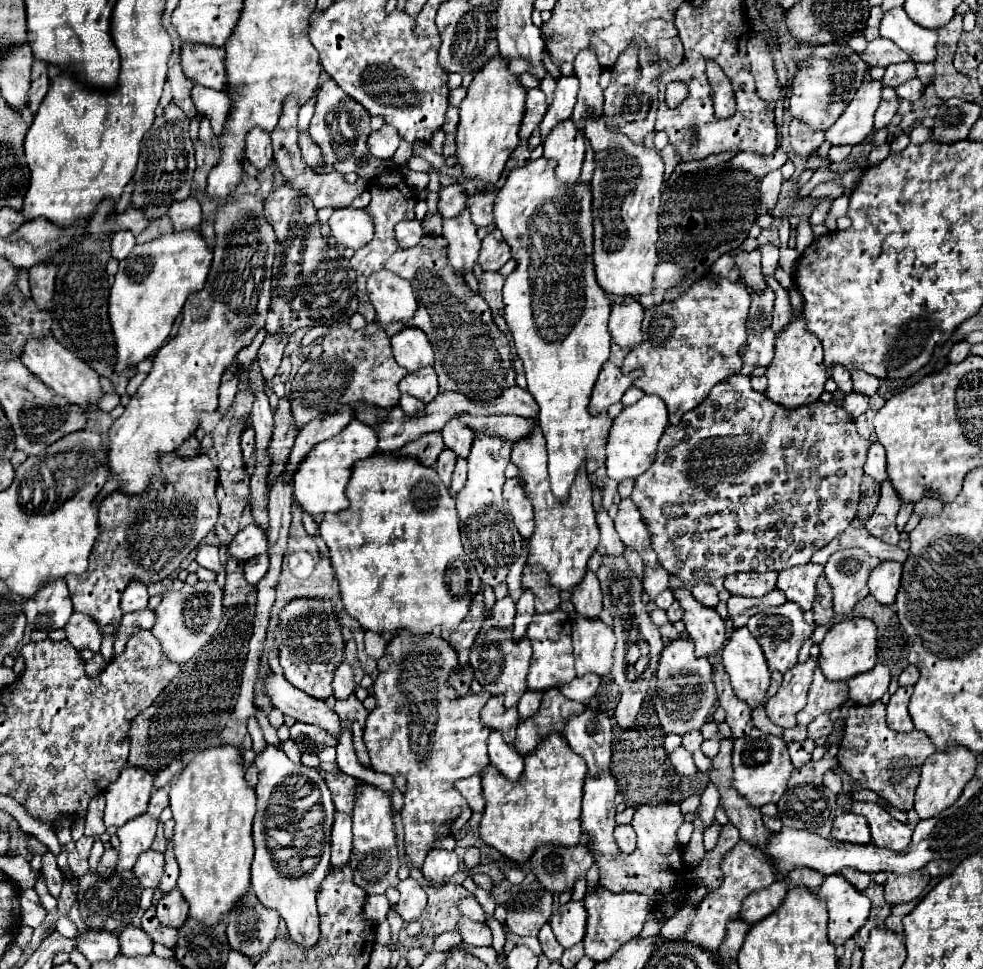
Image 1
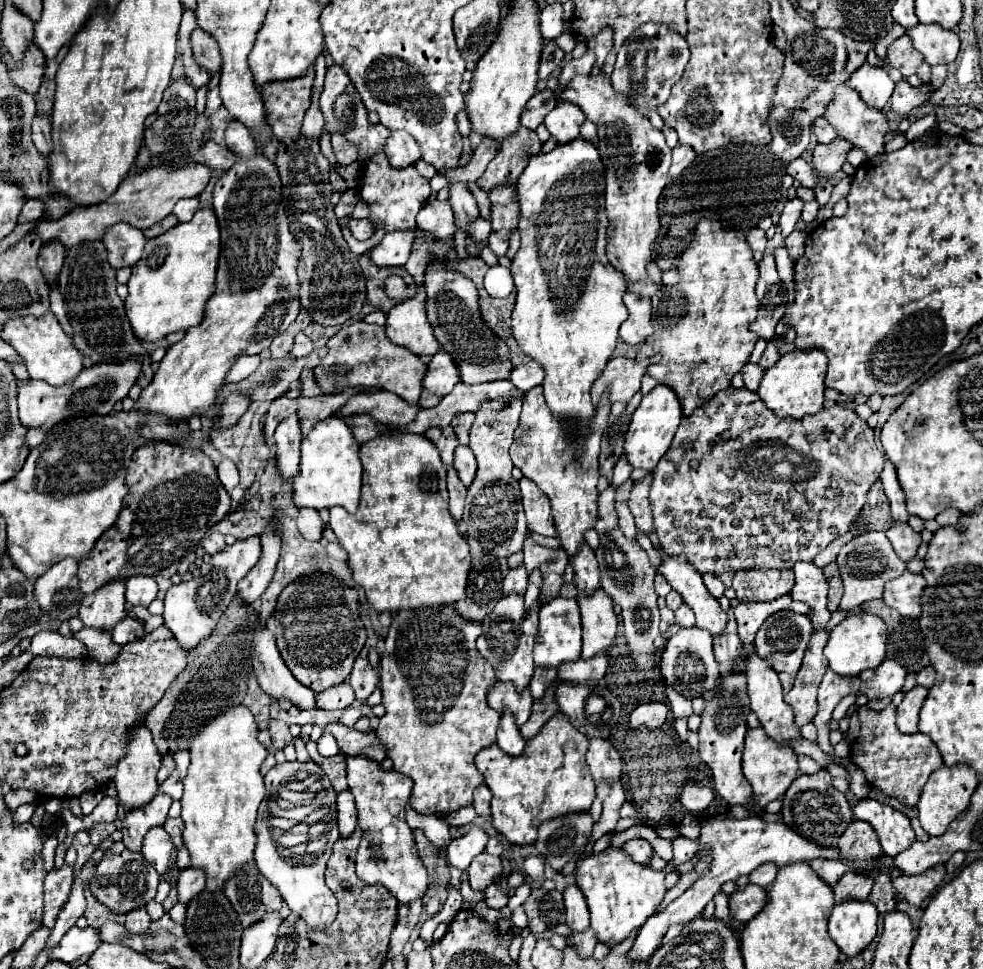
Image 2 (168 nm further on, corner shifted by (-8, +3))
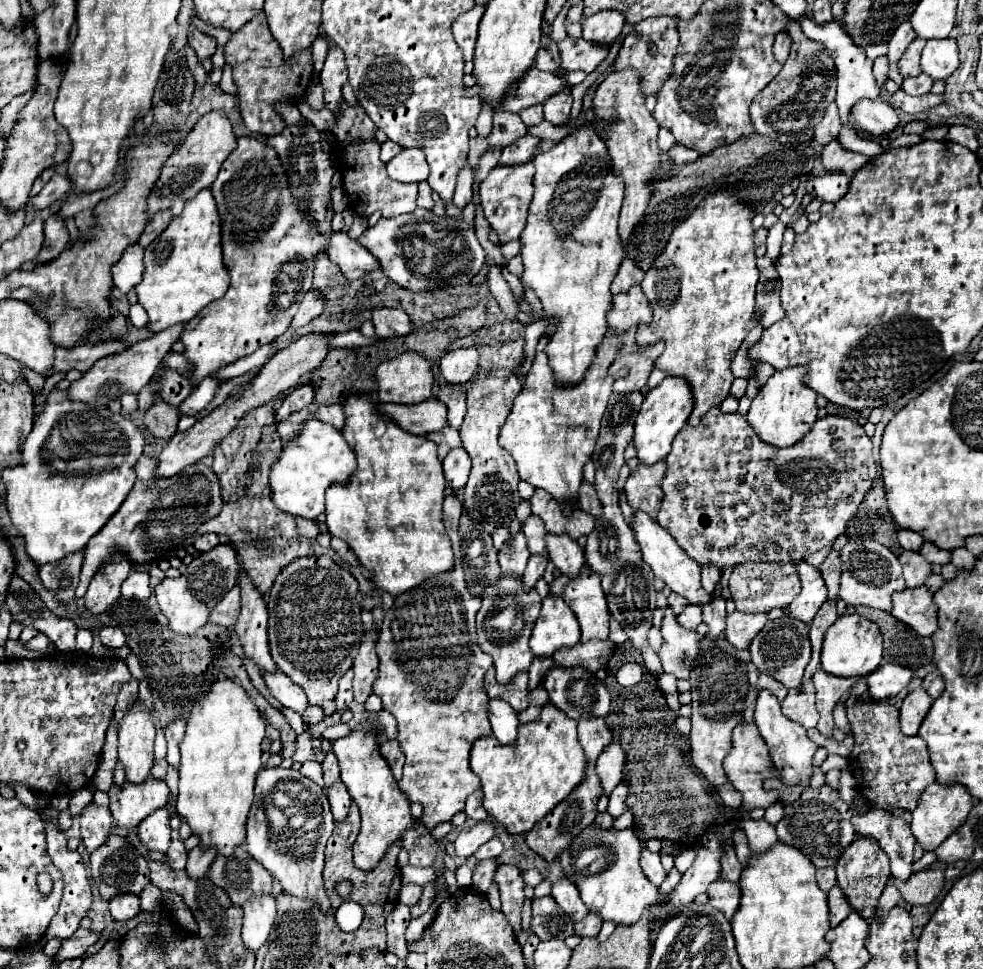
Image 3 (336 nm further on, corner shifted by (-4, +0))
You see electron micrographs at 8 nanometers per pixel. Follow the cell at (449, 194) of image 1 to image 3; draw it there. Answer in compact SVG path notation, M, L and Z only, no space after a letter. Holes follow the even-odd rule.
M525 134L521 138L517 138L513 144L505 146L501 150L501 158L499 158L499 164L497 166L517 166L517 164L525 164L531 160L535 148L541 144L539 138L531 136L531 134Z

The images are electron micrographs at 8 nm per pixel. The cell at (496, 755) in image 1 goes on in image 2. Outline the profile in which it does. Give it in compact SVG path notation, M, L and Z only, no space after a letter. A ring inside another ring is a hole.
M505 711L501 715L501 723L499 723L499 729L497 729L497 745L505 753L509 753L513 757L523 753L525 739L521 739L521 733L519 733L519 727L515 723L515 717L509 711Z

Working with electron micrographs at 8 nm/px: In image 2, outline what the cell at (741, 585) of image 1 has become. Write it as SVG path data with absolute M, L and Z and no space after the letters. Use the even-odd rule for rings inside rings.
M745 569L733 577L733 589L739 601L773 601L789 595L795 575L791 569Z

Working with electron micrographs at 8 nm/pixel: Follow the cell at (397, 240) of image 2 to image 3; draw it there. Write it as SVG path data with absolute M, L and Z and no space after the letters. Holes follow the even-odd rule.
M241 136L237 138L237 148L229 154L229 158L221 164L217 180L211 184L211 194L217 202L219 218L221 218L221 246L223 246L223 262L227 266L227 274L231 278L229 290L223 298L209 304L193 322L185 324L185 330L181 334L181 342L185 344L183 356L191 364L189 382L199 384L203 378L213 376L217 370L221 370L227 364L233 364L235 360L253 354L263 344L273 342L279 338L291 324L301 298L311 290L313 280L313 256L317 252L327 252L333 262L339 264L343 274L351 280L361 278L367 272L379 270L381 262L369 254L361 244L351 240L343 232L335 232L329 242L321 238L313 228L309 228L309 222L303 218L305 210L297 206L297 200L287 188L287 178L281 162L277 160L275 150L271 150L267 144L263 144L255 136Z

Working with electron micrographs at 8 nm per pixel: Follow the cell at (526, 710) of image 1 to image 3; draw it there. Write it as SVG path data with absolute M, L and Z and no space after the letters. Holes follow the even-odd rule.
M535 658L529 668L529 690L535 690L543 680L545 674L555 666L553 658Z

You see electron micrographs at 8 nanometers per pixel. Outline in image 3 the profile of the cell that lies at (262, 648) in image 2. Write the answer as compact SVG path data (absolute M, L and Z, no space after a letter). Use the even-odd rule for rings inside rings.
M241 574L239 586L241 586L241 616L235 624L235 630L243 646L243 654L249 660L253 660L259 670L275 672L277 666L273 664L273 658L269 654L265 602L247 574Z

